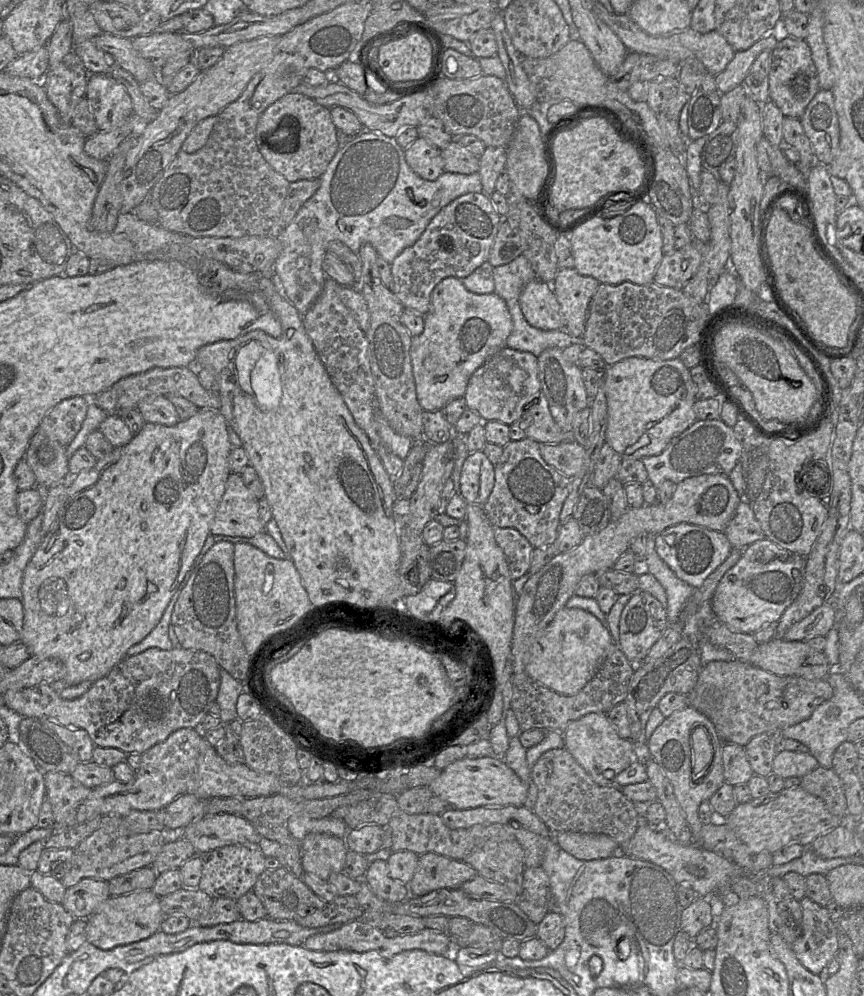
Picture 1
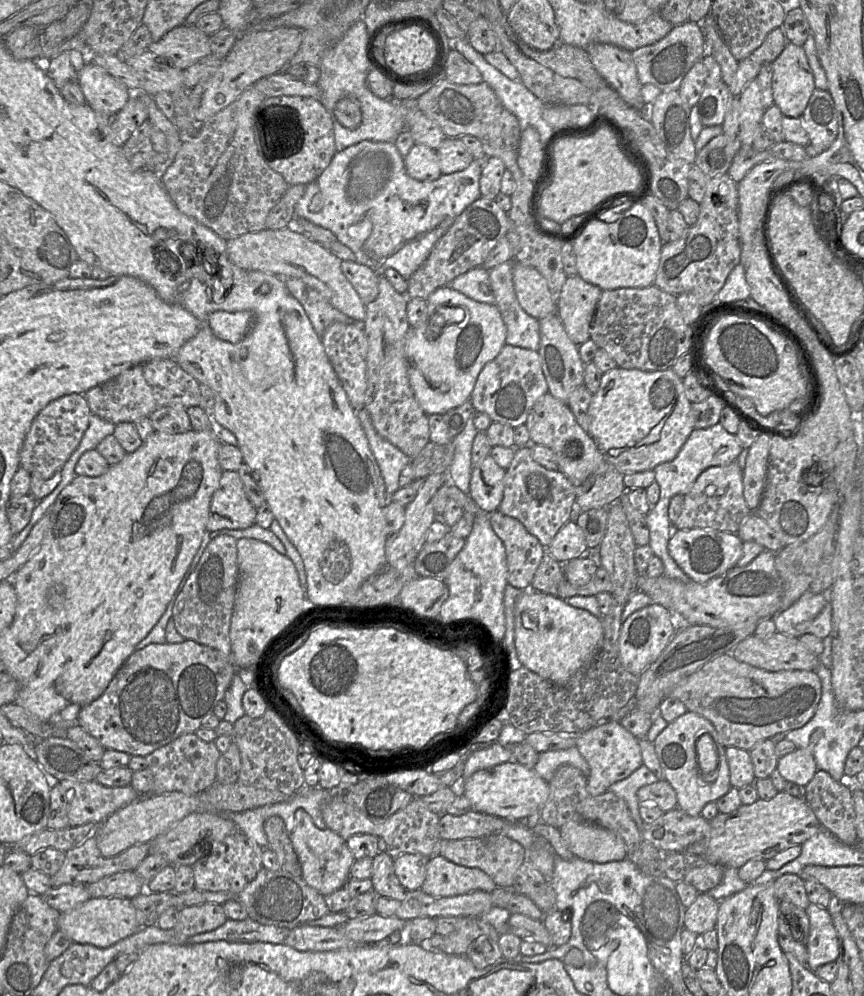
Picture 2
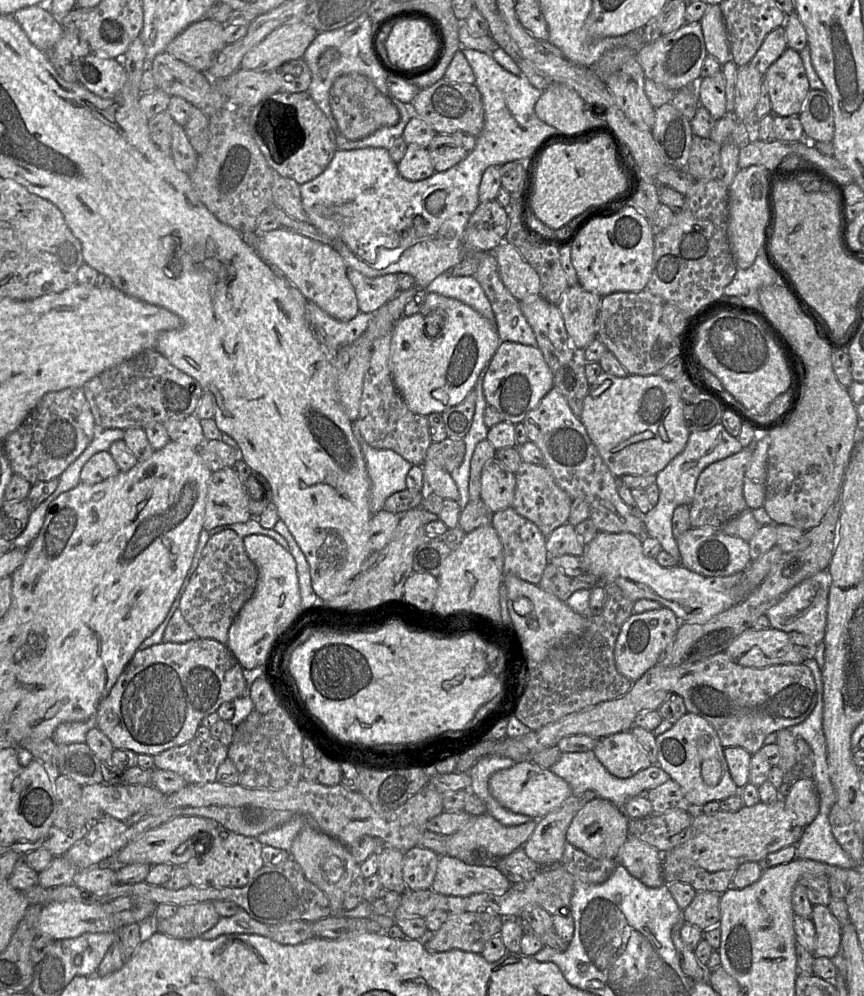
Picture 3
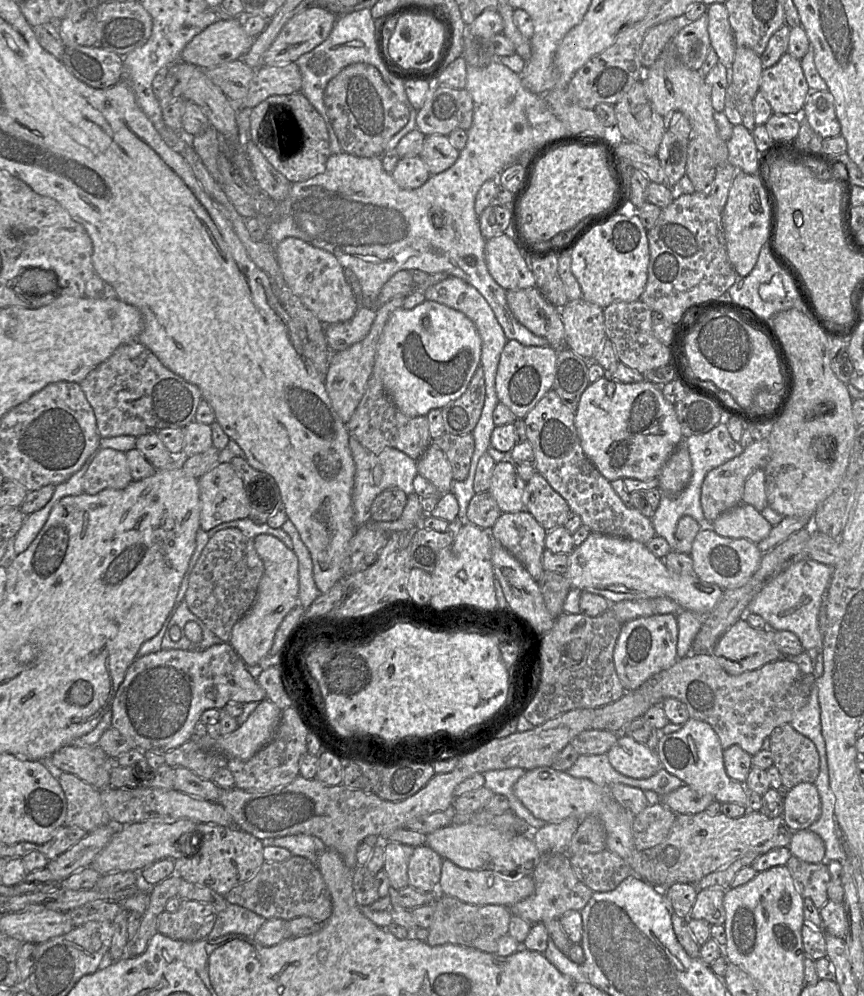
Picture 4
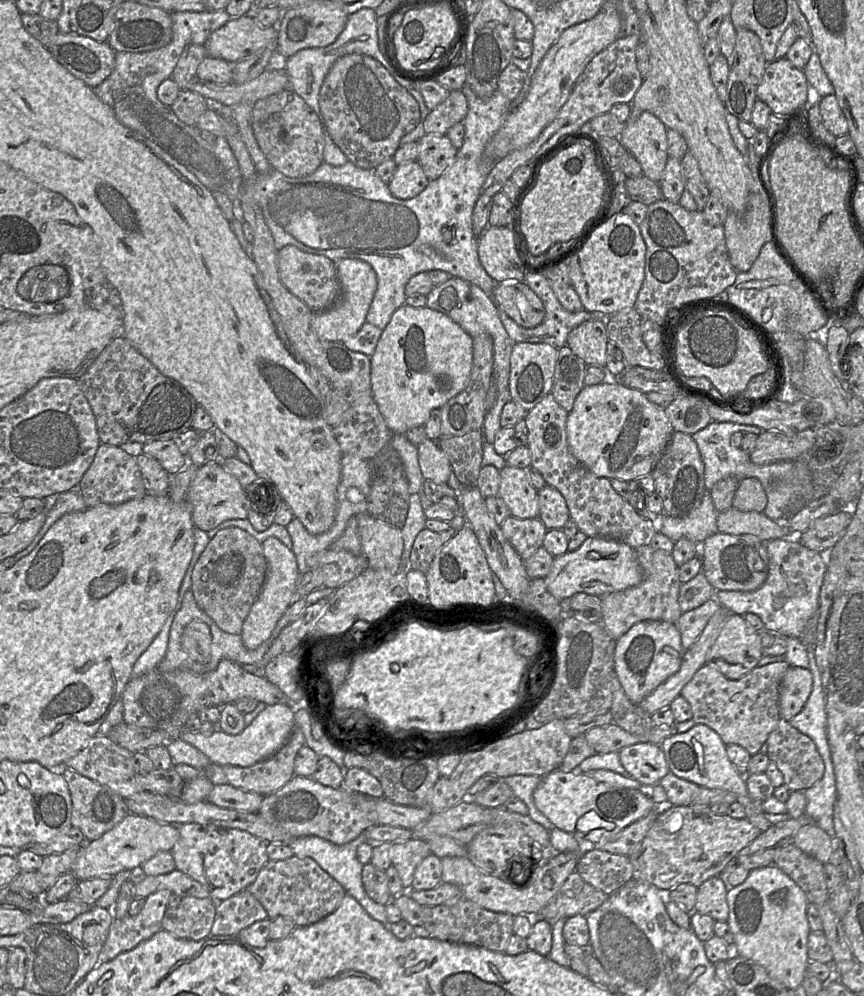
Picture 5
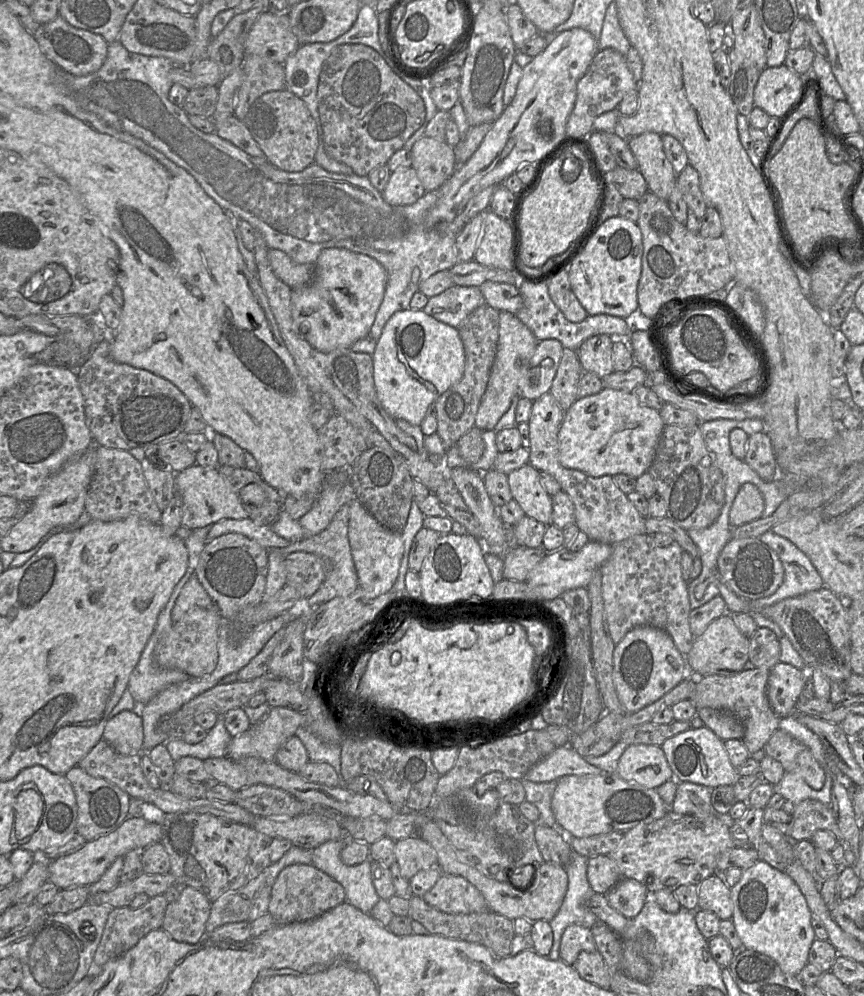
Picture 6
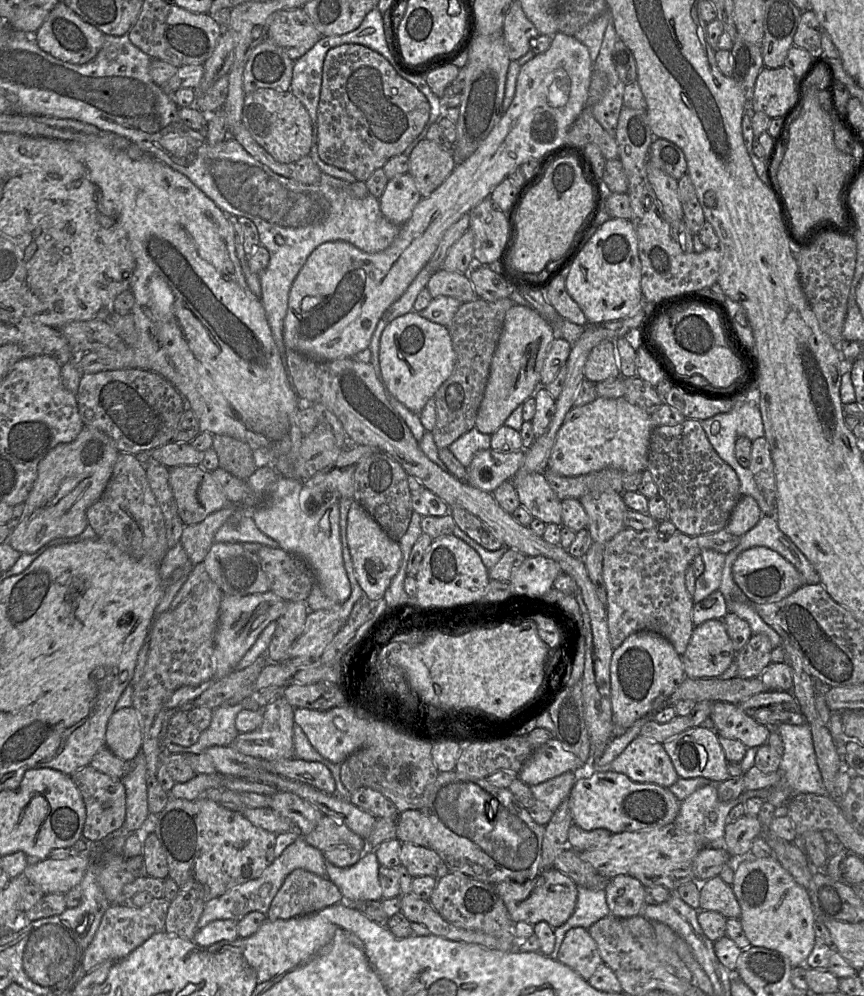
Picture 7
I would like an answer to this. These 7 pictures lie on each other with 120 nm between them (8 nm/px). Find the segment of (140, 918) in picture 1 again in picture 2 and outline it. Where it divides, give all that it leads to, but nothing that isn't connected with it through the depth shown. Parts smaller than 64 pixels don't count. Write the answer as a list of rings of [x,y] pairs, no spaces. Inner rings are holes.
[[[125,897],[90,898],[77,907],[60,913],[57,930],[66,934],[73,942],[107,948],[131,936],[140,929],[136,910],[131,900]]]

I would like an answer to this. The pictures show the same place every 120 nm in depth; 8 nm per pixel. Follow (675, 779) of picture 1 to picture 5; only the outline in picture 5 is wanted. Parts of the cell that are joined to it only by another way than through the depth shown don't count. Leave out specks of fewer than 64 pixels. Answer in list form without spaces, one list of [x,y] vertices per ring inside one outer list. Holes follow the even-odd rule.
[[[695,724],[688,731],[668,736],[660,743],[671,773],[699,787],[734,793],[737,801],[744,805],[746,817],[753,817],[756,812],[752,807],[753,799],[748,796],[745,776],[741,775],[729,760],[726,746],[720,736],[704,724]]]

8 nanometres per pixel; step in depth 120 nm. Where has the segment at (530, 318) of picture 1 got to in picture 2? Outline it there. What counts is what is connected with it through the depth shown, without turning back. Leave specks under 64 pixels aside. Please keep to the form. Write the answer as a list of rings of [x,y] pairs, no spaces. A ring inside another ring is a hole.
[[[513,261],[513,284],[522,309],[537,320],[556,314],[546,279],[535,268]]]

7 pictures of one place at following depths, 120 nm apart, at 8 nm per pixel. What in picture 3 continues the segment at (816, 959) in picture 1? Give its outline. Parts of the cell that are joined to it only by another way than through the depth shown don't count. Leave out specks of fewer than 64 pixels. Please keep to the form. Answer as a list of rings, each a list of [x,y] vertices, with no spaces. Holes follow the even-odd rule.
[[[814,905],[812,922],[816,930],[814,958],[835,957],[841,949],[842,927],[828,906]]]

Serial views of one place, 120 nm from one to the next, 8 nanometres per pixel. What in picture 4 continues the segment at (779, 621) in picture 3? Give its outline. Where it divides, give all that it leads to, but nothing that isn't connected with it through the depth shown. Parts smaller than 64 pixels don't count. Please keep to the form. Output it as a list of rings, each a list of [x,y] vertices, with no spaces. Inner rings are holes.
[[[809,558],[800,560],[769,580],[747,607],[747,612],[760,615],[769,629],[786,630],[797,635],[804,651],[810,656],[814,668],[822,647],[818,615],[831,580],[832,570],[830,566]]]

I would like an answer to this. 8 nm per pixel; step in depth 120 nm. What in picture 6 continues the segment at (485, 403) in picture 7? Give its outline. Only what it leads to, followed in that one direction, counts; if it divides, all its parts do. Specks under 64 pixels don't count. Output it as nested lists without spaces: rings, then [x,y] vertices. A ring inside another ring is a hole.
[[[499,312],[499,339],[497,352],[491,367],[486,391],[482,397],[475,426],[481,430],[493,430],[500,418],[510,407],[512,398],[518,394],[519,381],[532,358],[538,340],[531,330],[515,314]]]

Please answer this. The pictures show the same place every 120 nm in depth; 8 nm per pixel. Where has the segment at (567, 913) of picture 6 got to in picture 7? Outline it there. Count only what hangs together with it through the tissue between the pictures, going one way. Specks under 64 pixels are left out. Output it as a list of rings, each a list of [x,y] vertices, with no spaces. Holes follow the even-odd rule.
[[[577,886],[578,896],[575,910],[570,918],[561,926],[554,928],[555,943],[551,954],[552,959],[557,959],[558,950],[567,931],[571,928],[590,928],[592,924],[610,915],[604,890],[590,890]]]

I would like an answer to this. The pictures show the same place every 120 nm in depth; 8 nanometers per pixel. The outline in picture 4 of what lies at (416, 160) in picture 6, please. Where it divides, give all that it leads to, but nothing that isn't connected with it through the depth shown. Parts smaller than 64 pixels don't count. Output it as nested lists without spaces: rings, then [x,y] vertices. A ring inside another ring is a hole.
[[[432,134],[425,137],[420,157],[431,175],[449,169],[458,159],[460,151],[454,147],[449,137]]]

